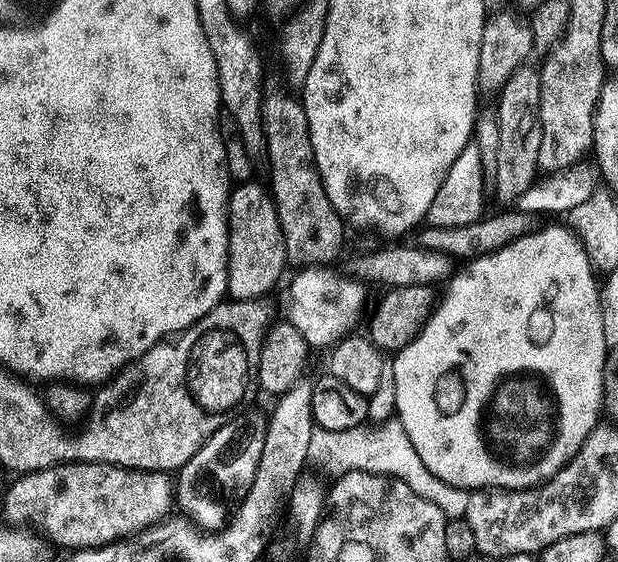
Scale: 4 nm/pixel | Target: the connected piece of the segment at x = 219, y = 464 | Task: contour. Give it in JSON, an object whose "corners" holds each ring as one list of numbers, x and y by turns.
{"corners":[[247,409,235,416,217,433,189,457,184,467,179,468,173,483,173,499,178,510,195,522,196,527,204,531,217,532,229,522,227,502,236,495,236,500,243,500,248,489,253,485,255,474,261,461,261,449,265,449,268,416,259,411]]}

